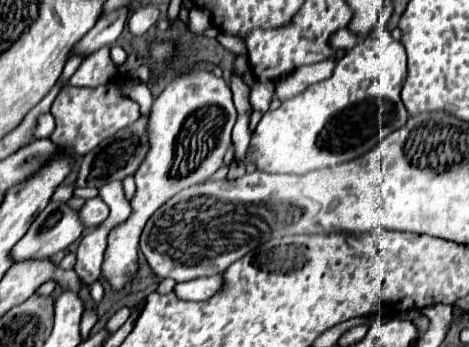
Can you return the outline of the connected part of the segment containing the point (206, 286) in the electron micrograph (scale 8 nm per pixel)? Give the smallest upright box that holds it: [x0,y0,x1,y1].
[174,276,222,300]

